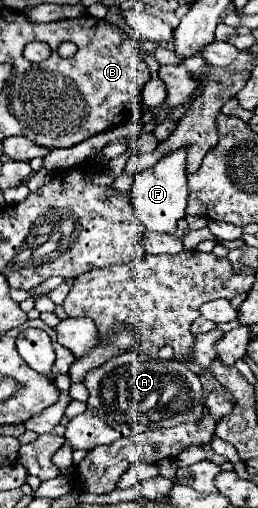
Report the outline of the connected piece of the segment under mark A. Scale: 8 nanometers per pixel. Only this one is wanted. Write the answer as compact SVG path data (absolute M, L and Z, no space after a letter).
M123 353L91 369L83 383L89 391L87 409L69 421L65 431L65 441L71 449L89 451L135 433L197 421L203 413L203 405L199 405L203 399L199 377L173 359L163 361L155 355Z

